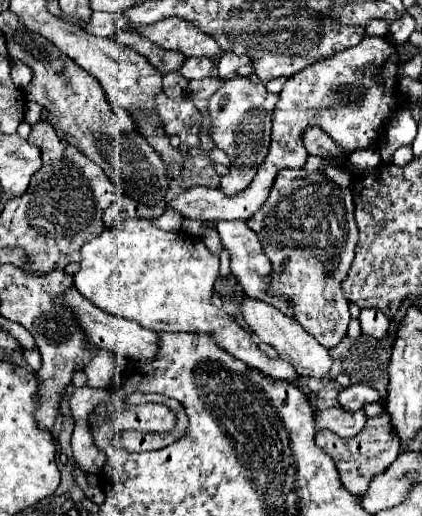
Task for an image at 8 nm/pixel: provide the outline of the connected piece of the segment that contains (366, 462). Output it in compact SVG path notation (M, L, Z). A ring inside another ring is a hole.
M387 413L367 419L367 425L361 431L361 435L355 435L351 439L343 439L343 437L331 433L329 429L317 431L317 445L333 457L337 471L341 475L343 487L355 497L363 497L367 493L373 477L381 475L393 463L393 459L397 459L397 455L399 455L399 439L395 439L395 435L391 435L391 425L387 423Z

